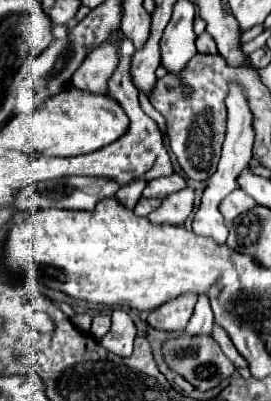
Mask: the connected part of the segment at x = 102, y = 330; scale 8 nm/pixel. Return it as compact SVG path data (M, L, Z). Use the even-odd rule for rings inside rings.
M101 314L93 318L90 331L96 338L101 338L109 331L110 326L111 317Z

